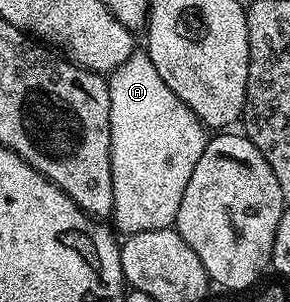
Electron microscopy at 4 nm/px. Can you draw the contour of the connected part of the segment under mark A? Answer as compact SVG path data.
M133 51L132 56L126 58L126 62L122 62L122 66L118 66L110 73L107 82L108 93L110 94L110 146L112 147L112 189L114 190L114 206L111 219L116 220L117 225L115 224L115 227L121 233L124 231L124 234L128 236L133 236L139 232L171 228L176 223L178 206L182 206L182 194L186 194L190 174L194 174L194 166L198 166L198 158L202 158L202 150L208 145L209 133L190 110L190 106L186 106L186 102L182 102L182 98L178 98L178 94L174 94L174 90L170 90L170 86L166 86L166 82L162 82L162 77L158 75L158 70L154 70L154 62L150 62L147 51Z

